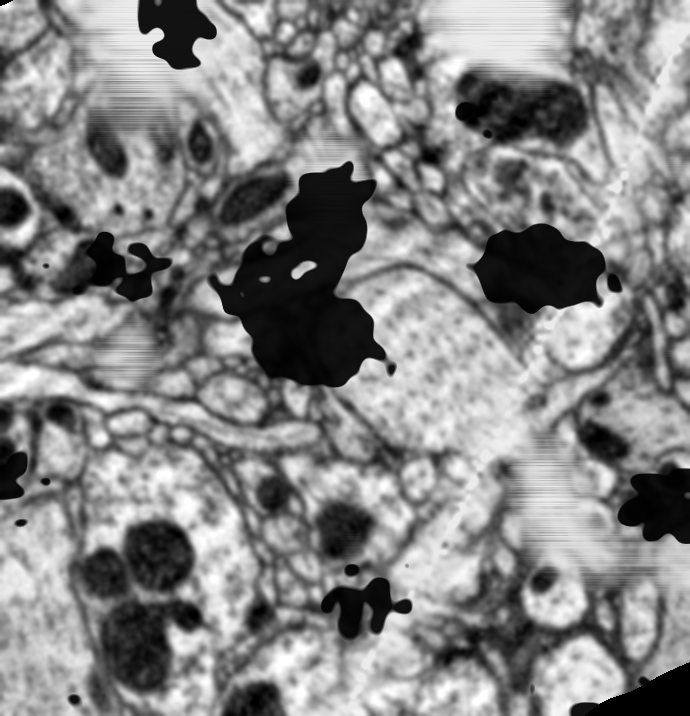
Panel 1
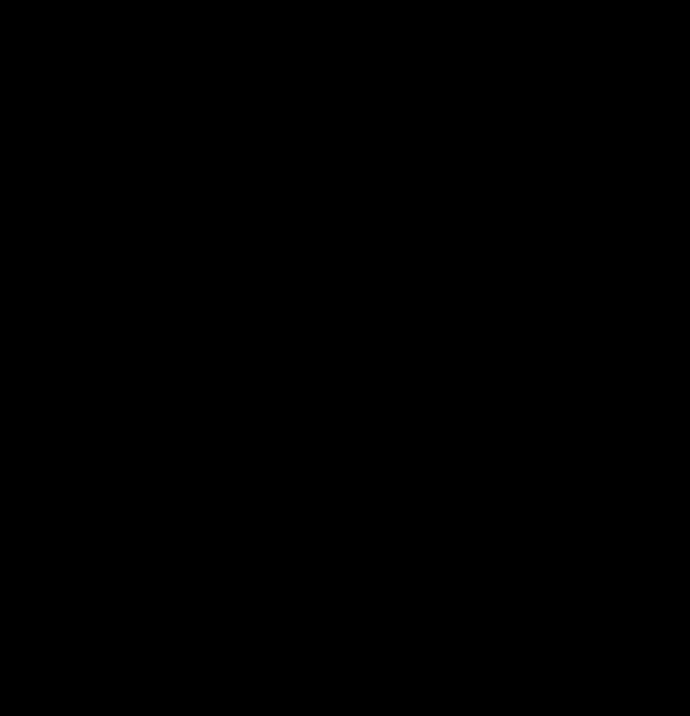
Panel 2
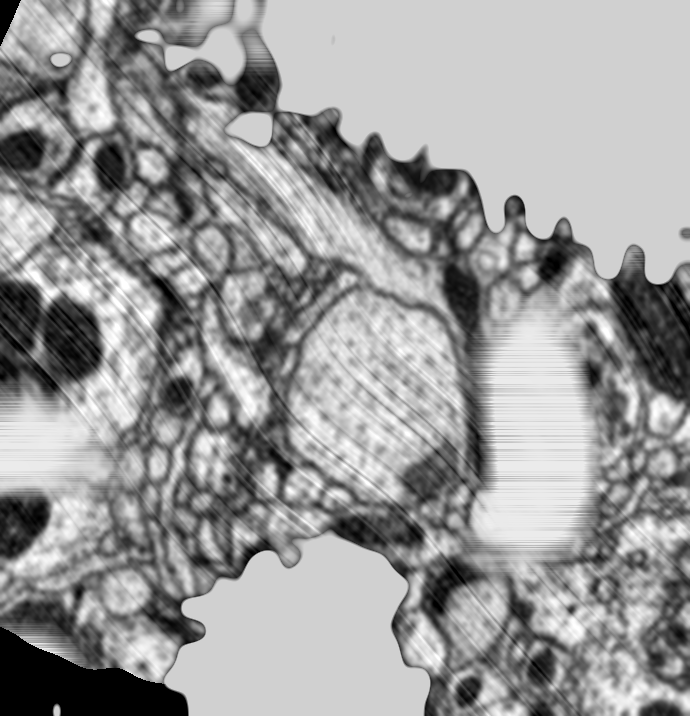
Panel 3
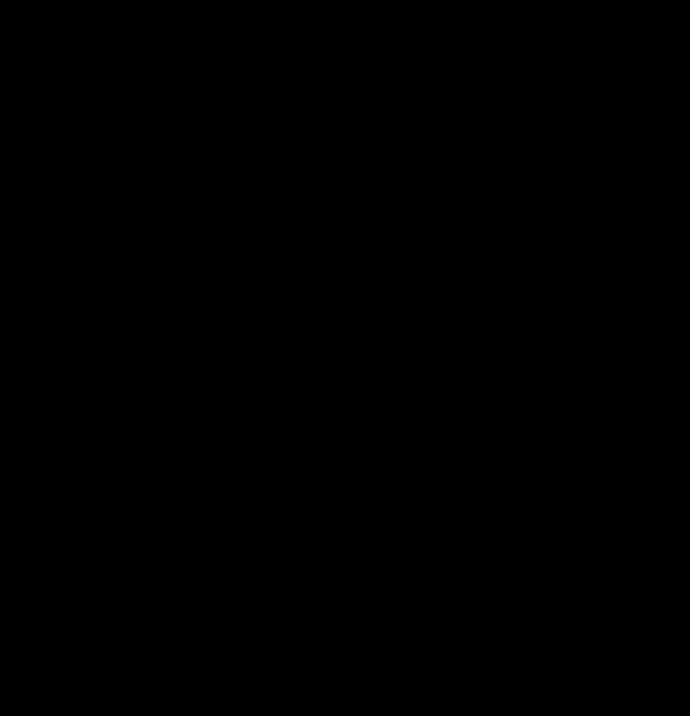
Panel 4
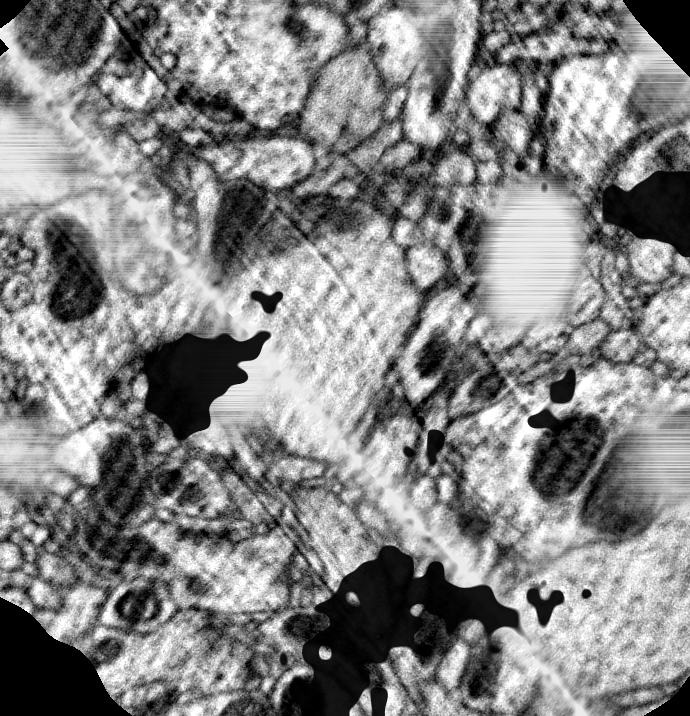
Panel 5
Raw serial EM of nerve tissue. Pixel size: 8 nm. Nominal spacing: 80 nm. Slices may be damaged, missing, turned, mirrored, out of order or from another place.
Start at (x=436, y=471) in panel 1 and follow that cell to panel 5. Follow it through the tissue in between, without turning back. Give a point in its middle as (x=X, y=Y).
(x=427, y=267)

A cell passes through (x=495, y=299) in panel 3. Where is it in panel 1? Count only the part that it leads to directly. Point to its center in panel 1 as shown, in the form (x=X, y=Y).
(x=429, y=206)

